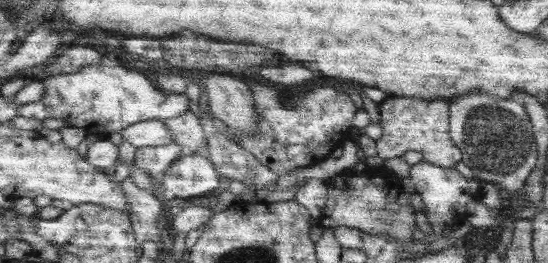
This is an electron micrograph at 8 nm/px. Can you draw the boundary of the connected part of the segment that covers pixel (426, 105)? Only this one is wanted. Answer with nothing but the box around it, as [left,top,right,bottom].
[376,96,461,168]

